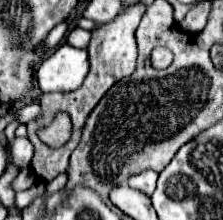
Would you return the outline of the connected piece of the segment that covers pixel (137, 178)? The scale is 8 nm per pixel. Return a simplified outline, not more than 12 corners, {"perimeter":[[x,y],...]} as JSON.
{"perimeter":[[153,169],[131,175],[131,187],[151,195],[157,173]]}

